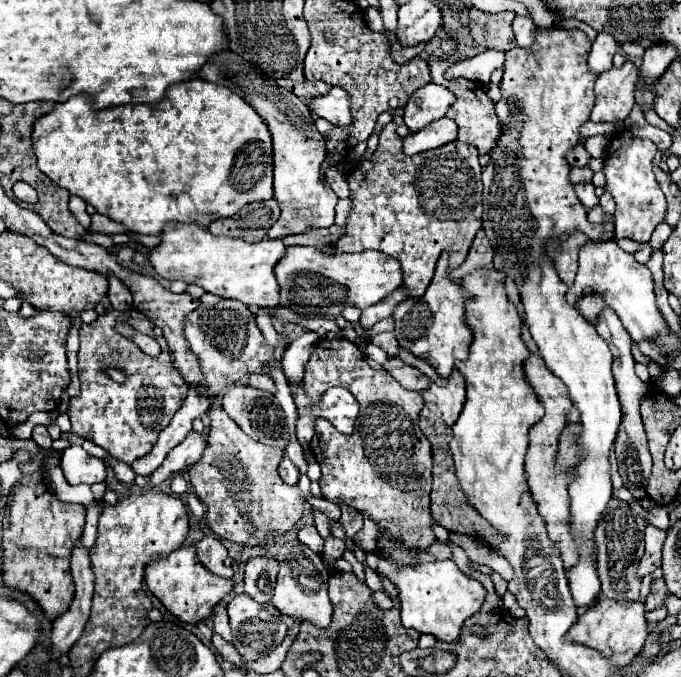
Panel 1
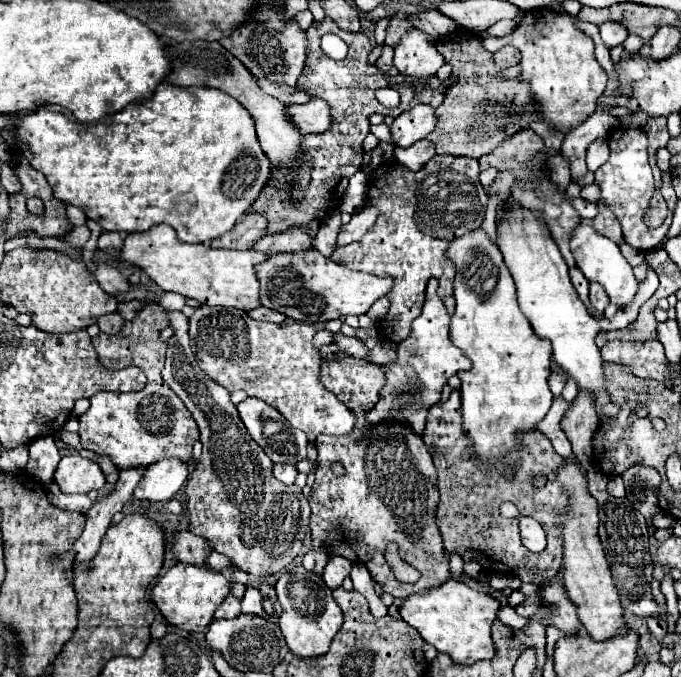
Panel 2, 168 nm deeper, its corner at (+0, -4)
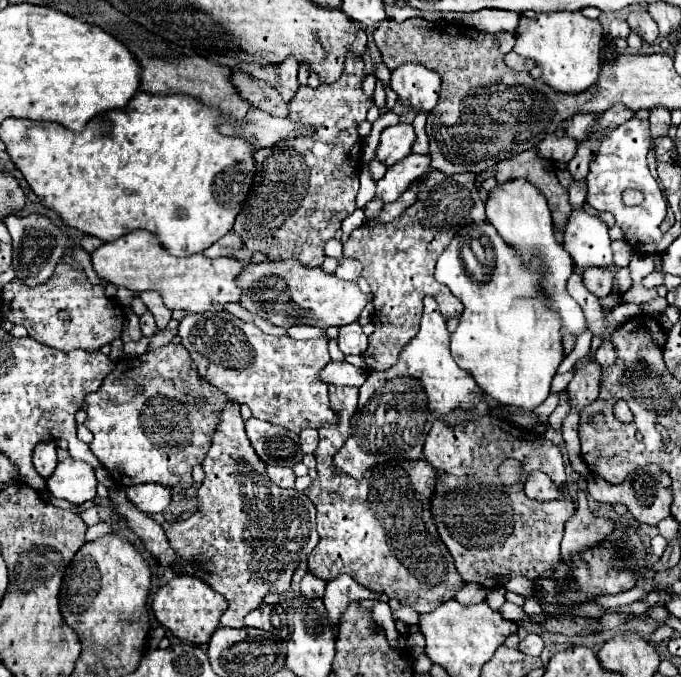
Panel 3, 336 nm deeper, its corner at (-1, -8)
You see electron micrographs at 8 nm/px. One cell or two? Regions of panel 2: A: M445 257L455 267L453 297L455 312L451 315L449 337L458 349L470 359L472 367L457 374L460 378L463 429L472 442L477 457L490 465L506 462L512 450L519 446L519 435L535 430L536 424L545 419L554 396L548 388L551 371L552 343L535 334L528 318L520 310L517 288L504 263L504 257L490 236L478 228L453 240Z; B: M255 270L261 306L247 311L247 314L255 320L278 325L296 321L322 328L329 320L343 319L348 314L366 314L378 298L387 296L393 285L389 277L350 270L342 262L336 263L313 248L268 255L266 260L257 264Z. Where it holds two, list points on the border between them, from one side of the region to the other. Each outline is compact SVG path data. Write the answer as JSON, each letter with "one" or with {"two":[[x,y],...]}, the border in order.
{"A":"one","B":{"two":[[261,306],[279,311],[288,320]]}}

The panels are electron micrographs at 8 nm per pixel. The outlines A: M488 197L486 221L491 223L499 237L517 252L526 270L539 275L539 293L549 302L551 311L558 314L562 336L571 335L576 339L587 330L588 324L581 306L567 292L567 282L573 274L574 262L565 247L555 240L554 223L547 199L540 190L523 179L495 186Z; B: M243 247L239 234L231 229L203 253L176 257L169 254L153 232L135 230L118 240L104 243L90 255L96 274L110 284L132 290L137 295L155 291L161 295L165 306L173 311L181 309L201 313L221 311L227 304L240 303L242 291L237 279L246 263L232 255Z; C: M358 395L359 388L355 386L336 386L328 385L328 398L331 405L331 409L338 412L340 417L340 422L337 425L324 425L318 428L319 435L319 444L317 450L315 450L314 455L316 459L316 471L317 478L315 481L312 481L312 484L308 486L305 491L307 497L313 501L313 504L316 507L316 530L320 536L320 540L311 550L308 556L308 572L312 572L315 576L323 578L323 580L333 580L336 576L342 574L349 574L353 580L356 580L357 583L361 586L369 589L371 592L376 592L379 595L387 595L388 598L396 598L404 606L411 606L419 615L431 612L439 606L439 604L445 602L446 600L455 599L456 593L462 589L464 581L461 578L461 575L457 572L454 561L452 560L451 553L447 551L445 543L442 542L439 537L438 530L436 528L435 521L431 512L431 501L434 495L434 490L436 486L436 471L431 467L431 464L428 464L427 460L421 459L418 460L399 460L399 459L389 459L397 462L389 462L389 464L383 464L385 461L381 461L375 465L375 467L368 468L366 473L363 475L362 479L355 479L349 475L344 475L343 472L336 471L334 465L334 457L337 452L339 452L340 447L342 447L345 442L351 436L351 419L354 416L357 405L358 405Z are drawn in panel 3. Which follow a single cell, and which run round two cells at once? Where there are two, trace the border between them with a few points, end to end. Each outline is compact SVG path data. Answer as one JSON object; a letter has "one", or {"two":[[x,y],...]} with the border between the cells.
{"A":"one","B":{"two":[[201,253],[209,257],[231,256]]},"C":"one"}

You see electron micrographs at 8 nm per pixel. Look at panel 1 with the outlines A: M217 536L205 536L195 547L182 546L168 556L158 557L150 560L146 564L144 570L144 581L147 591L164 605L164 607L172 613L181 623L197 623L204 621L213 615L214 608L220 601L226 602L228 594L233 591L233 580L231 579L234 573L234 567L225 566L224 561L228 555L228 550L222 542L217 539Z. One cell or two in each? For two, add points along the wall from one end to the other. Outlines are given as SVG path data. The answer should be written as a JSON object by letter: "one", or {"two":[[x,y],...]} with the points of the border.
{"A":{"two":[[195,547],[196,557],[208,570],[230,579]]}}

